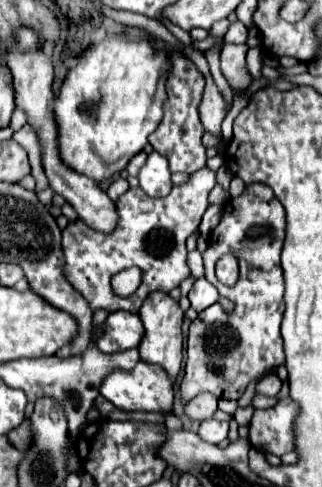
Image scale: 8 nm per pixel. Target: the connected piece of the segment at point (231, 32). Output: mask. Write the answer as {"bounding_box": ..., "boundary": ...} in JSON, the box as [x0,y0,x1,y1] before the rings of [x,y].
{"bounding_box":[224,22,248,44],"boundary":[[[234,22],[230,24],[226,36],[224,36],[224,44],[246,44],[248,42],[248,30],[242,22]]]}

